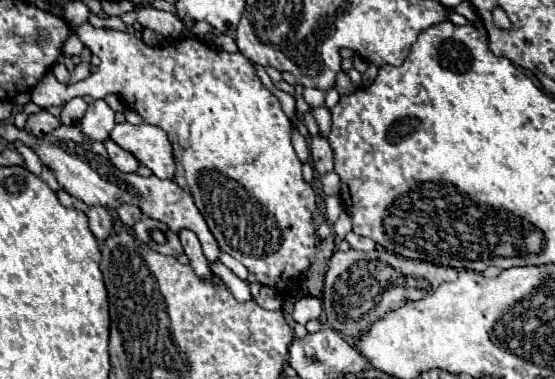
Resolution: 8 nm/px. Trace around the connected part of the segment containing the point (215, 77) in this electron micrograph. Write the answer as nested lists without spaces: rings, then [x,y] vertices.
[[[91,23],[79,25],[75,33],[83,45],[101,59],[97,73],[77,85],[63,85],[53,73],[47,73],[31,91],[31,101],[41,109],[49,109],[83,95],[103,99],[107,93],[115,93],[123,97],[129,109],[137,111],[145,123],[157,125],[169,135],[177,163],[175,183],[191,193],[219,249],[241,261],[247,271],[255,275],[259,285],[273,287],[279,295],[295,291],[301,275],[315,261],[317,233],[313,227],[313,213],[317,209],[317,195],[303,179],[303,163],[291,145],[291,121],[283,113],[279,99],[255,75],[253,63],[241,53],[219,51],[193,37],[171,41],[167,47],[151,47],[131,33],[97,29]]]

